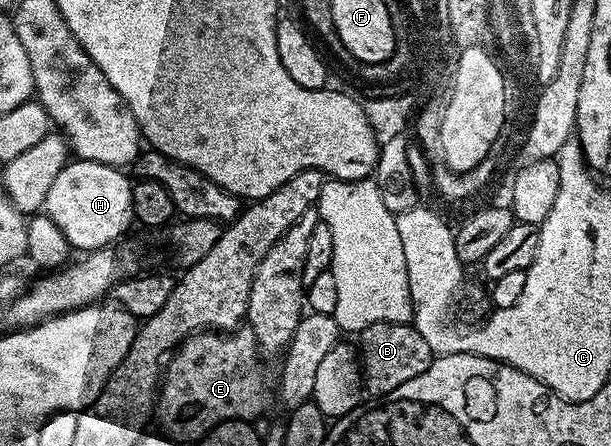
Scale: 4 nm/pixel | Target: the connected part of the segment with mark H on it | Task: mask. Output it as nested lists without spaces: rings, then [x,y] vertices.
[[[74,159],[62,168],[60,175],[56,175],[52,188],[48,190],[44,213],[52,219],[52,223],[56,223],[56,227],[60,227],[60,231],[64,231],[64,239],[68,239],[71,250],[93,251],[113,246],[113,241],[124,236],[130,225],[135,224],[132,211],[132,181],[122,173],[125,172],[121,168],[112,165]]]

